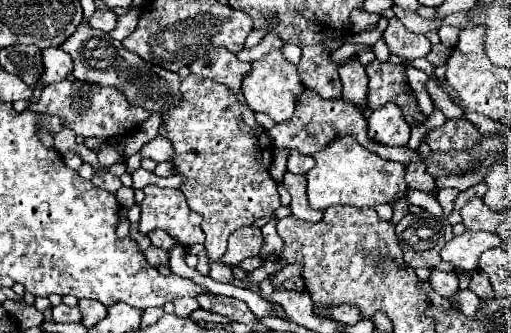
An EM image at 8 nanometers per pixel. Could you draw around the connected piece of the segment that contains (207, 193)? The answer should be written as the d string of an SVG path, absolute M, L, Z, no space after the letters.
M188 75L180 83L180 103L174 105L164 113L162 125L166 129L166 139L174 145L172 165L174 173L186 177L186 183L182 183L178 189L184 193L188 207L202 215L202 229L206 233L206 251L210 257L210 277L220 283L232 281L232 267L222 265L218 259L226 251L226 241L230 233L236 229L254 223L260 217L272 215L280 207L280 195L276 189L276 183L272 181L268 167L272 163L272 143L268 139L268 133L256 123L254 111L246 105L236 101L236 95L226 85L220 85L216 81L208 81L206 77L192 77Z

